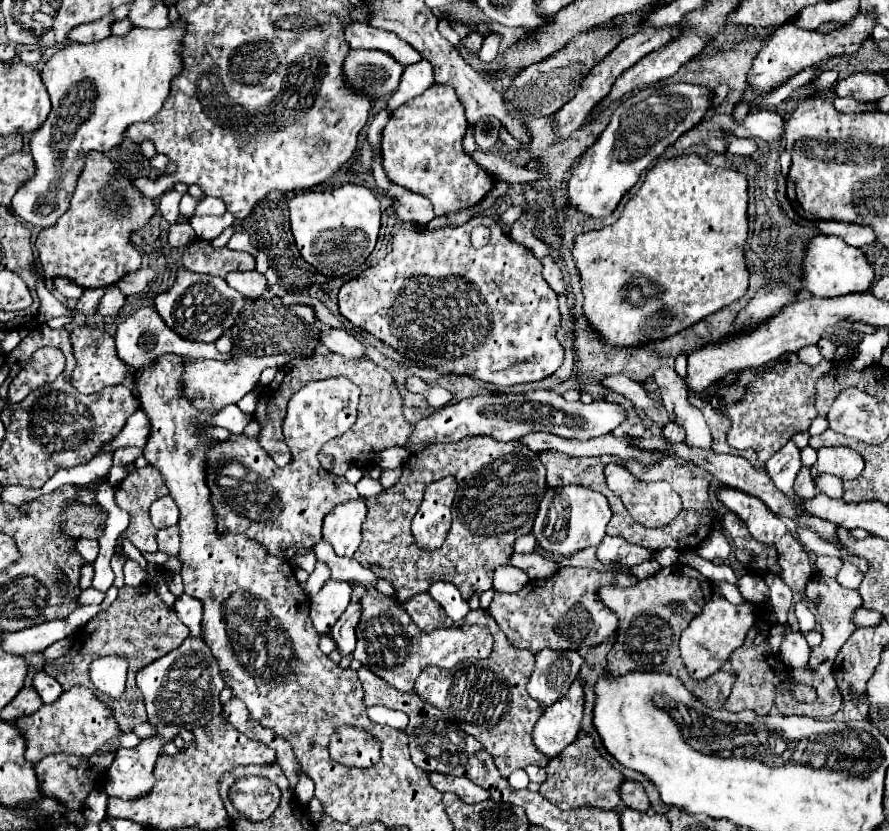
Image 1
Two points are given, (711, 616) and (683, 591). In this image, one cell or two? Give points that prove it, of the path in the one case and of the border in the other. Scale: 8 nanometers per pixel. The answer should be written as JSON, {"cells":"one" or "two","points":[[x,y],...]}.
{"cells":"two","points":[[686,665],[685,661],[681,658],[679,648],[681,634],[689,627],[693,618],[701,614],[703,606],[713,597],[715,592]]}

